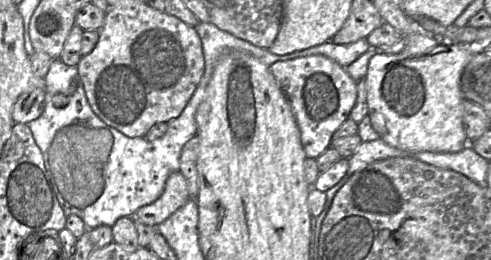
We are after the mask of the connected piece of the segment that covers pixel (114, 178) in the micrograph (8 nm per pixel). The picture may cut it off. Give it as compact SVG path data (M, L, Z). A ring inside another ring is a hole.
M199 22L194 28L202 42L205 60L204 73L182 113L168 122L168 129L162 137L153 141L145 137L128 137L104 123L88 103L77 66L66 65L60 59L52 61L44 77L46 91L44 111L27 125L43 154L47 178L64 214L79 216L87 229L95 229L101 225L112 227L123 216L134 218L140 207L153 203L161 196L168 177L180 169L180 155L183 146L198 132L197 109L204 99L214 67L226 52L245 51L268 66L277 61L323 55L347 68L370 48L367 39L342 45L328 41L293 53L275 55L268 49L257 47L217 28L211 22ZM56 93L69 97L69 102L65 107L54 106L52 97Z

